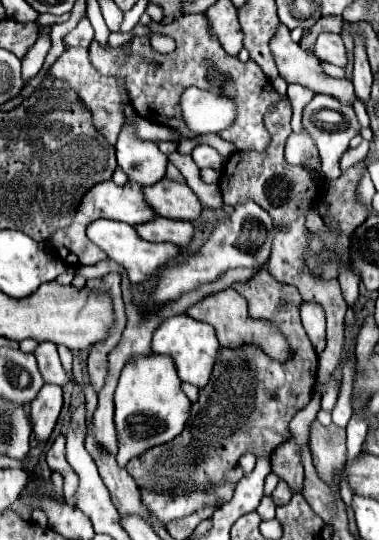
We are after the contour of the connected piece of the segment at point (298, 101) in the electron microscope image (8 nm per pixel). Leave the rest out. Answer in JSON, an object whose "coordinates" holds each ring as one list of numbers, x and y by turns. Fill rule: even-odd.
{"coordinates":[[289,84,287,88,287,95,290,98,293,107,291,127,293,132,298,133,303,128,303,107,311,101,311,99,315,96,315,93,299,84]]}

